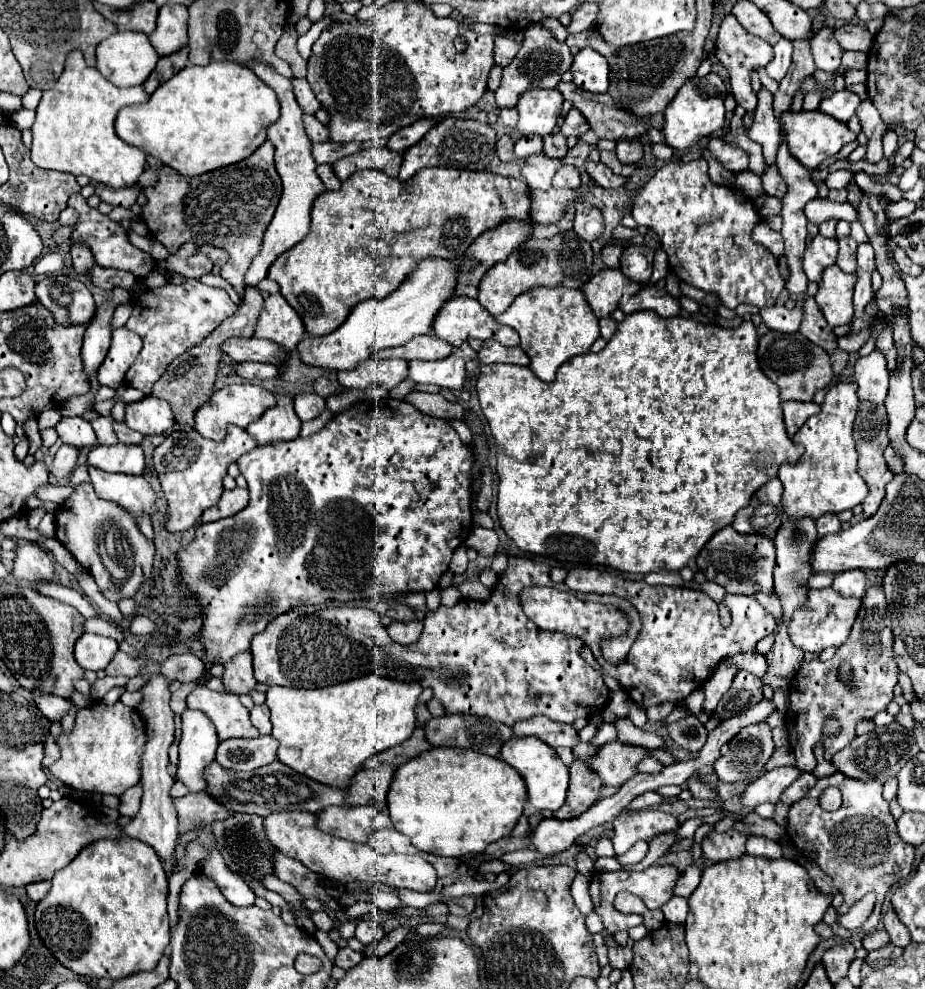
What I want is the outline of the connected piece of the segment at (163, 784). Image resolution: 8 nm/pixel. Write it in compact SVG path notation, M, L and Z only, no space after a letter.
M143 655L149 663L141 669L141 673L149 673L151 675L151 681L141 689L145 693L143 697L143 703L137 707L139 713L143 715L145 719L145 725L147 729L151 729L151 737L145 745L145 753L143 753L143 759L141 759L141 765L143 765L143 799L141 799L141 809L139 813L127 823L121 827L121 831L133 839L139 839L147 845L151 845L155 849L155 853L159 855L161 861L167 861L167 859L173 859L173 851L175 851L175 843L177 843L177 815L175 815L175 809L173 809L173 799L169 797L169 789L173 787L173 777L169 775L167 771L167 765L169 765L169 757L167 757L167 749L169 745L173 743L173 711L169 707L169 681L159 675L159 663L153 661L149 655Z

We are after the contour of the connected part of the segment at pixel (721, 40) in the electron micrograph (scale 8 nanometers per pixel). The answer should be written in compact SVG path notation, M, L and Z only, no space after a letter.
M729 13L723 17L723 23L719 27L719 35L717 35L717 43L715 43L715 57L729 69L729 79L731 79L731 91L735 95L735 101L739 107L743 107L745 111L755 111L757 107L757 95L753 93L751 89L751 81L749 81L749 75L751 75L751 69L759 69L763 65L767 65L773 57L773 47L759 39L759 37L753 37L751 33L747 33L741 23Z

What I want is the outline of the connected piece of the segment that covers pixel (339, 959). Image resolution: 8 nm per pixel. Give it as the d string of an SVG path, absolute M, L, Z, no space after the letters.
M341 947L333 963L335 963L337 967L341 967L341 969L349 971L349 969L353 969L357 963L361 963L361 959L363 959L363 957L365 957L363 953L357 953L357 951L349 949L349 947Z

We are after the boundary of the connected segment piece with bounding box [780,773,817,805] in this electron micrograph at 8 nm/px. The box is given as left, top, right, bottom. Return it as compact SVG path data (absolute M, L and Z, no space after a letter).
M803 773L797 781L794 781L781 795L780 800L787 805L792 805L793 803L801 800L805 797L805 793L817 783L817 777L813 773Z

